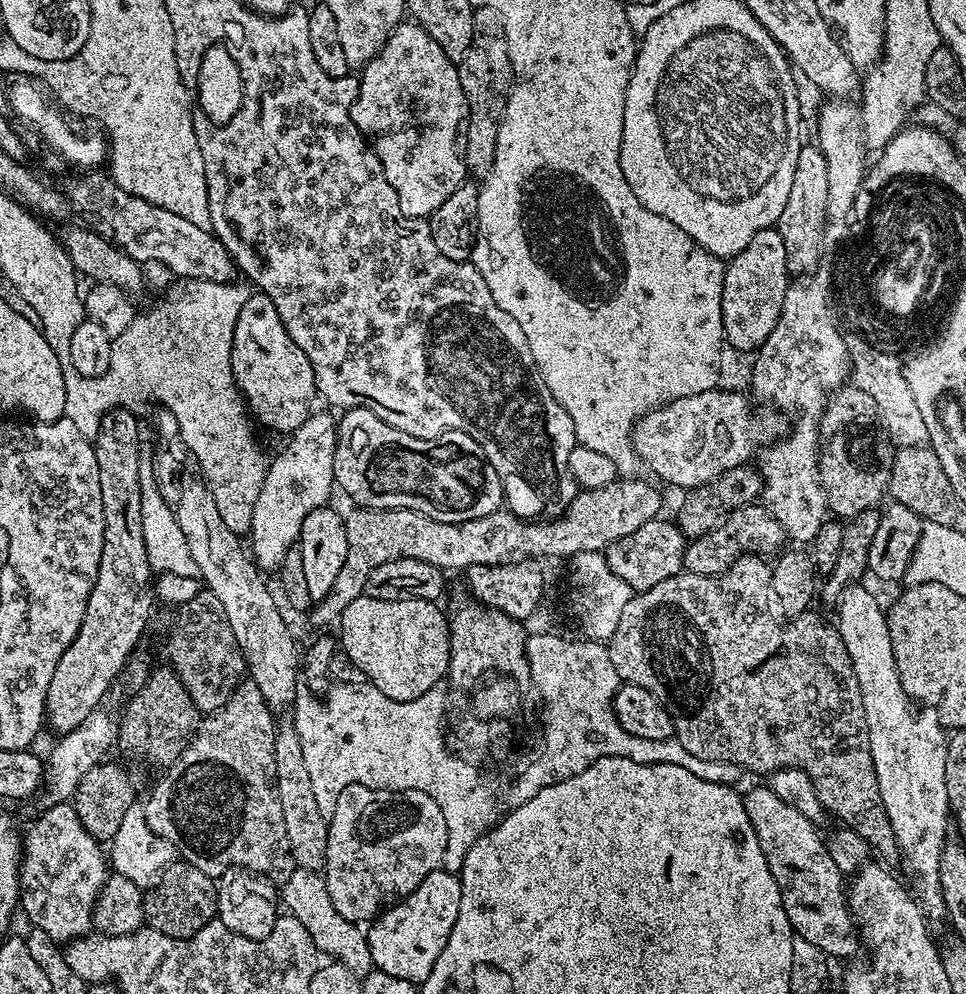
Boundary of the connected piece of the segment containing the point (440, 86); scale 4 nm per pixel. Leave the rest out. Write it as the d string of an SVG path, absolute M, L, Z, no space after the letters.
M401 22L390 34L390 38L386 38L382 50L378 50L378 54L374 58L370 58L370 62L359 73L358 79L360 89L356 95L356 100L352 103L352 120L361 132L365 134L376 132L376 141L373 139L370 147L382 162L382 170L386 174L390 186L394 186L394 194L398 194L398 206L402 210L402 214L421 218L431 217L432 212L438 210L438 206L442 206L442 202L446 202L446 198L450 198L450 194L454 194L454 190L458 190L460 184L465 183L467 176L464 175L468 172L468 160L464 157L464 151L468 148L468 135L470 135L468 103L466 102L466 94L462 90L459 67L450 58L446 58L442 46L438 46L438 42L434 42L434 38L430 38L430 34L426 34L426 30L422 30L420 24Z

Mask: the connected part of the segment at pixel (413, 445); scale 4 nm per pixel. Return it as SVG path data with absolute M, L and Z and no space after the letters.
M365 408L347 409L339 417L334 450L335 487L340 488L361 508L405 508L438 522L466 522L486 514L501 511L505 503L504 487L490 462L484 457L482 446L465 432L443 432L435 440L414 438L378 418Z

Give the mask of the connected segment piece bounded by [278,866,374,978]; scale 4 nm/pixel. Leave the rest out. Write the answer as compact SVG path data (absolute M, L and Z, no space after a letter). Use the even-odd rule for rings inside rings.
M297 867L286 878L286 882L279 889L279 899L286 907L287 915L293 916L311 934L316 944L317 953L326 955L335 963L346 966L355 976L365 977L373 971L372 955L365 929L357 921L342 918L338 910L334 910L334 902L330 902L330 890L326 886L323 875L319 871Z

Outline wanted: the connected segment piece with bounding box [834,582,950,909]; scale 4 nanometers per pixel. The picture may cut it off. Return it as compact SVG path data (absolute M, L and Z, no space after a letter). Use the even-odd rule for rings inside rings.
M857 582L842 590L835 605L834 624L846 646L846 654L850 654L854 678L858 678L858 690L862 690L862 710L866 710L868 741L880 805L886 810L886 818L894 830L899 855L904 855L909 874L916 876L911 887L919 903L925 909L939 909L942 904L940 859L949 839L948 820L950 824L946 790L948 736L935 715L917 707L906 690L902 690L885 609L880 609L875 594L867 592L864 586Z

